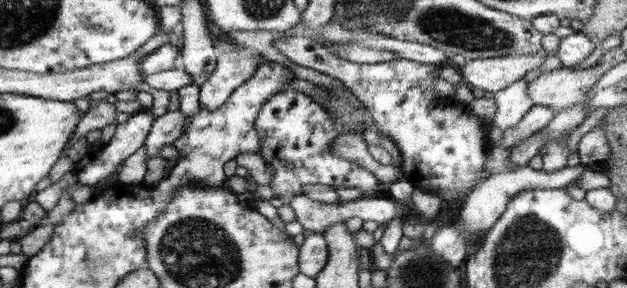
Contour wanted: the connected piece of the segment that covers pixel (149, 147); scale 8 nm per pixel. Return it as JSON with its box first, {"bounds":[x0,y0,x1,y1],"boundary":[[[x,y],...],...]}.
{"bounds":[145,110,186,159],"boundary":[[[181,110],[167,111],[155,118],[152,129],[145,142],[146,159],[159,157],[165,145],[174,145],[185,133],[186,115]]]}

